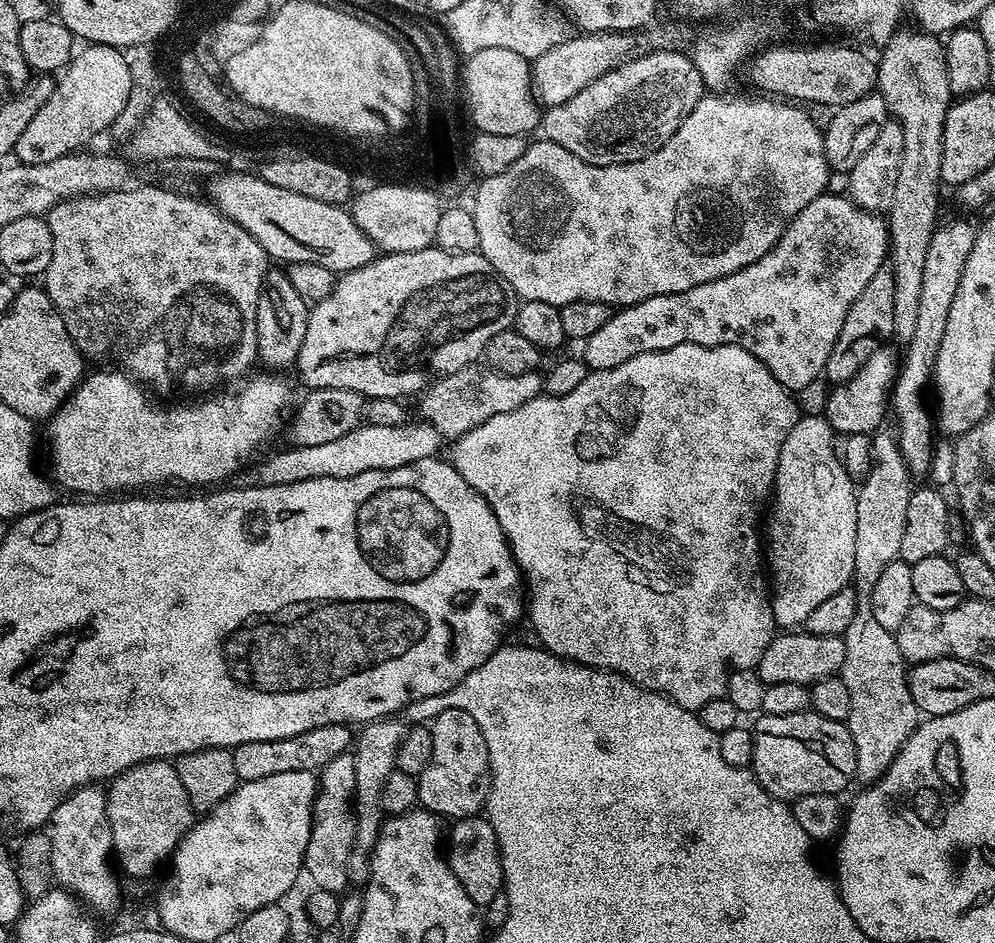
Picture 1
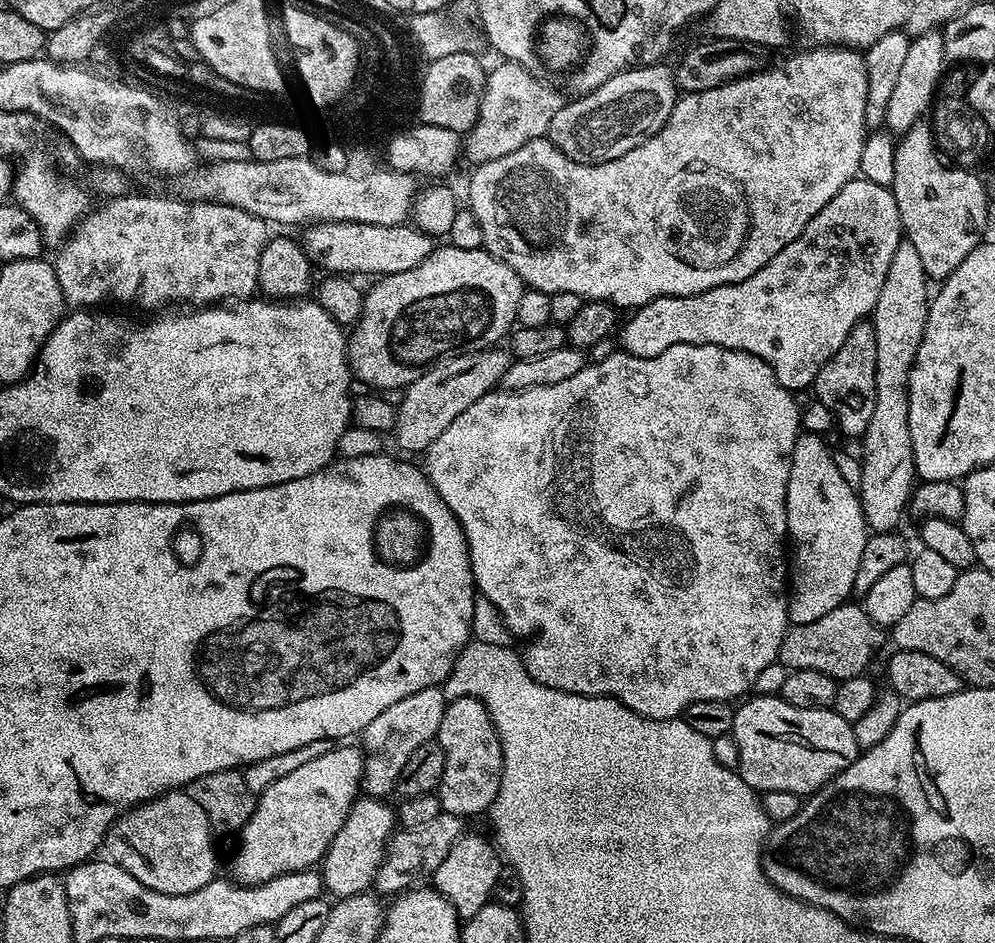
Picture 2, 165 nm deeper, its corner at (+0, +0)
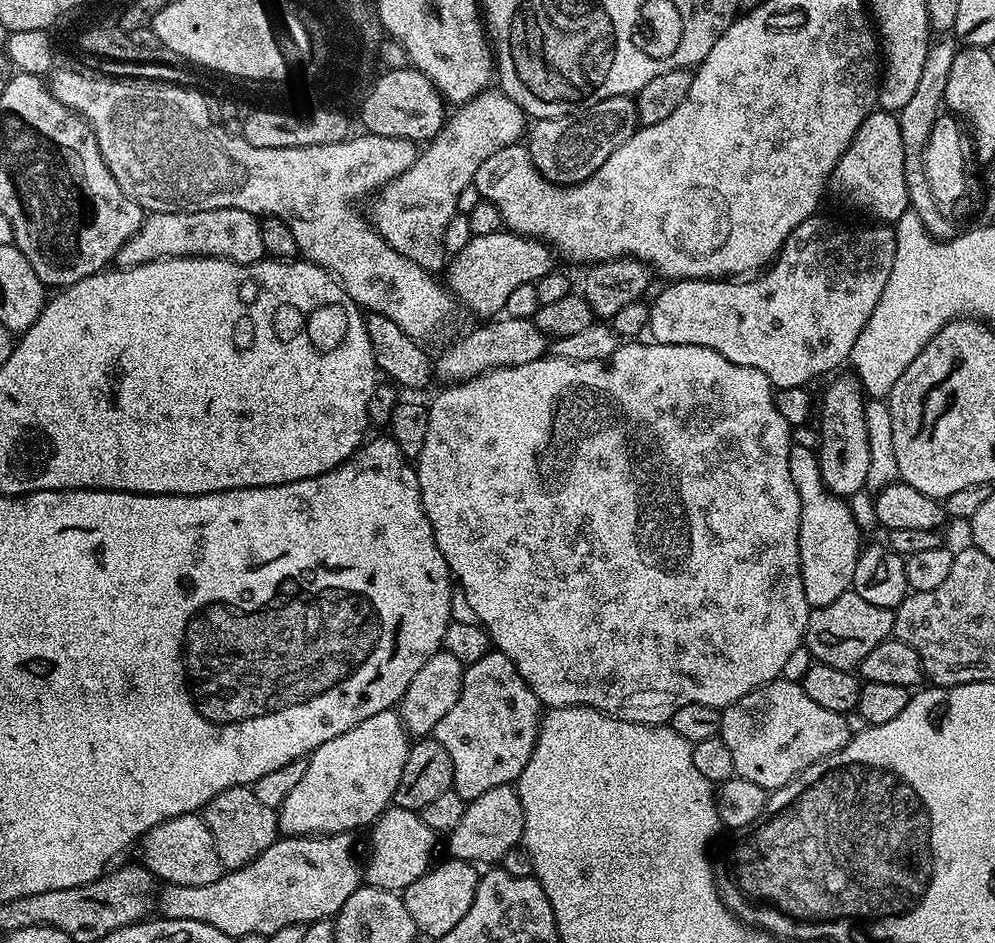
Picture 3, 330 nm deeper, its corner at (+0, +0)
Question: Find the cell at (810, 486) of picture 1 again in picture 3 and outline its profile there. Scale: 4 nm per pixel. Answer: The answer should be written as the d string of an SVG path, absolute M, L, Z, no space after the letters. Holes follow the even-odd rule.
M800 442L793 443L790 450L790 478L794 478L794 486L800 499L800 529L798 530L798 546L800 547L800 573L802 586L806 590L806 602L809 609L830 606L834 598L842 598L844 592L852 587L854 566L858 566L858 558L862 551L860 544L860 528L856 525L856 516L848 509L849 501L838 497L822 482L820 462L815 451L812 452Z

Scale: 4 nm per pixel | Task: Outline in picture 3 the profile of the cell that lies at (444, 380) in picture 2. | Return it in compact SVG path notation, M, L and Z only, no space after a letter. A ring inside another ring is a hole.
M492 318L481 323L477 332L456 340L444 353L434 360L434 372L444 382L463 382L491 372L493 368L513 368L526 366L535 360L545 359L550 348L550 338L542 330L538 330L535 319L526 318Z

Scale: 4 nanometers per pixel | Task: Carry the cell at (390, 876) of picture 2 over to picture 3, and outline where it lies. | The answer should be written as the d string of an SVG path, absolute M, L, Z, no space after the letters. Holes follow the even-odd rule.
M511 784L494 786L494 790L486 790L486 794L465 803L461 821L452 832L447 833L447 855L454 860L492 866L500 862L507 851L515 849L523 839L524 814L520 795Z

